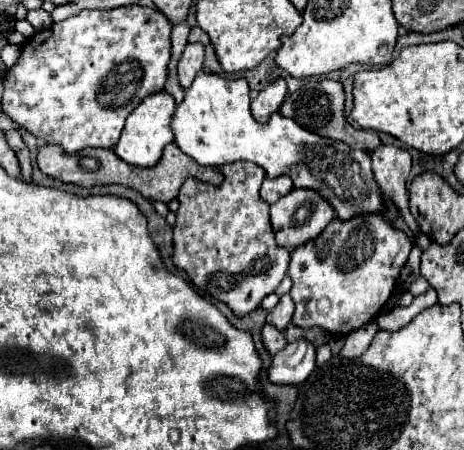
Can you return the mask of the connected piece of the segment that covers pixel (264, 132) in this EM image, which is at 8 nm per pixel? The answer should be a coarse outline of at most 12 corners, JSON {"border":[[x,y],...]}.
{"border":[[201,71],[171,123],[201,165],[251,161],[313,189],[341,221],[385,213],[367,151]]}

